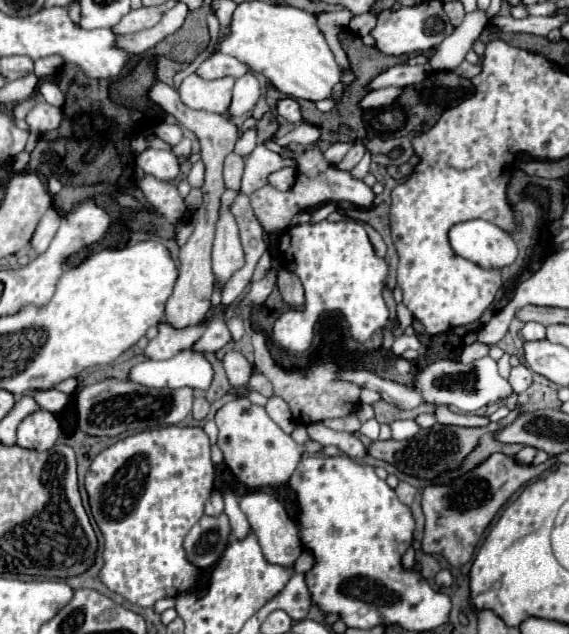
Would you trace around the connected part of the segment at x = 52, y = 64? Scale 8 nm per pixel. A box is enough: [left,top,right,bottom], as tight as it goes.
[35,56,65,78]

